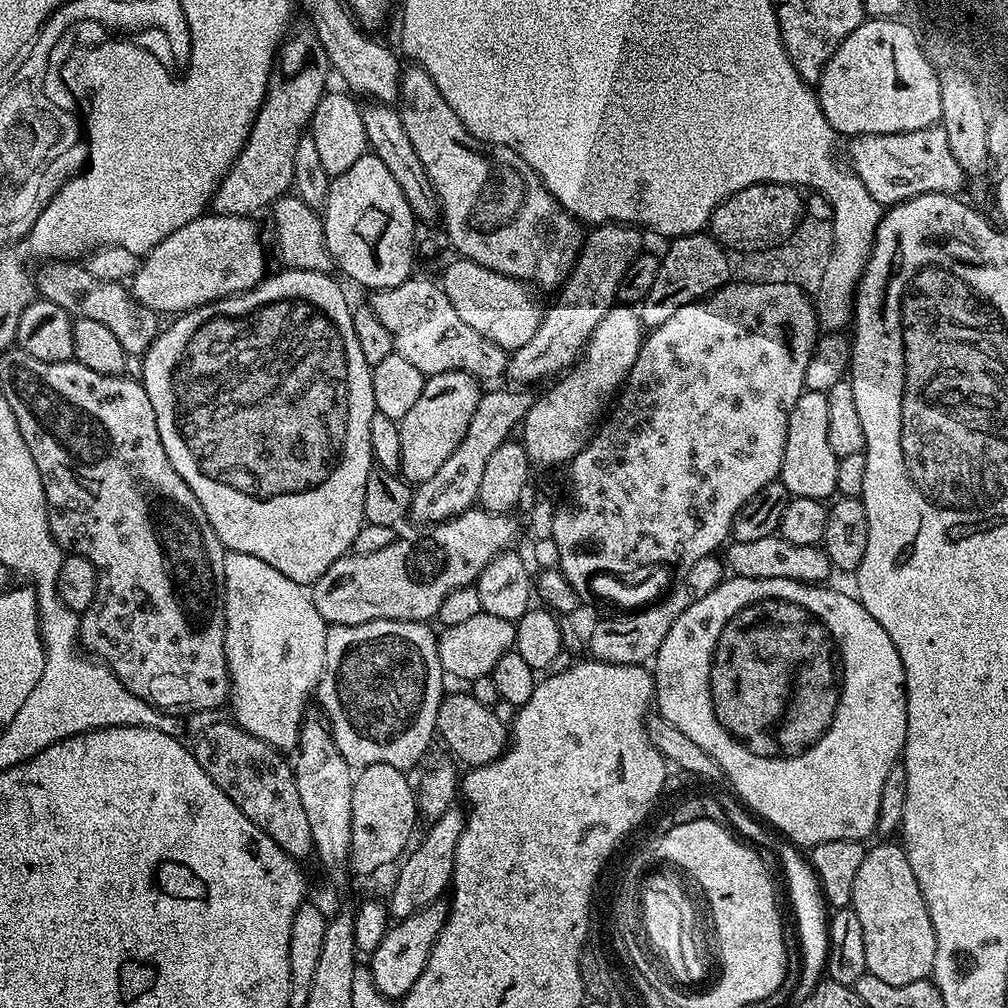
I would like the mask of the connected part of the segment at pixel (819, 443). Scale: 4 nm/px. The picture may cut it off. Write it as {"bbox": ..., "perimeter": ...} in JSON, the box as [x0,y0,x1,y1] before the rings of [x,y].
{"bbox":[778,391,836,501],"perimeter":[[[805,391],[794,402],[794,410],[790,410],[790,422],[786,426],[786,450],[782,454],[782,466],[778,479],[786,486],[789,497],[801,496],[802,498],[814,498],[827,501],[836,492],[836,455],[830,450],[830,402],[827,392]]]}

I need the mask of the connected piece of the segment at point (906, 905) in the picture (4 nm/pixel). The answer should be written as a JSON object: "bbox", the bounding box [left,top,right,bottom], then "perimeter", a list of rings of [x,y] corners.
{"bbox":[851,842,936,986],"perimeter":[[[880,842],[869,847],[862,858],[862,866],[854,878],[854,894],[851,909],[858,914],[858,922],[862,922],[862,942],[866,942],[866,966],[882,982],[890,982],[894,986],[902,986],[910,982],[927,980],[931,977],[934,966],[934,950],[936,935],[930,922],[930,914],[926,902],[922,898],[922,890],[918,890],[918,878],[914,878],[914,870],[910,870],[910,862],[899,843]]]}

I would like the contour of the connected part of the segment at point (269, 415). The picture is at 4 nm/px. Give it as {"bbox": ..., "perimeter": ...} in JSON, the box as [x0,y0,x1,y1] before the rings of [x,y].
{"bbox":[142,268,376,586],"perimeter":[[[284,268],[265,275],[259,284],[248,292],[227,296],[212,304],[203,304],[190,312],[177,315],[172,325],[165,327],[156,340],[143,353],[144,376],[142,383],[146,394],[150,394],[150,406],[154,406],[154,418],[158,418],[158,434],[166,450],[166,458],[178,470],[182,482],[194,490],[194,498],[202,506],[214,534],[229,552],[254,554],[269,566],[274,566],[278,574],[286,574],[294,582],[311,586],[315,584],[338,558],[349,555],[358,530],[365,524],[364,499],[366,498],[366,478],[374,467],[370,446],[370,418],[376,413],[372,369],[362,358],[358,338],[354,335],[352,308],[335,280],[335,275],[310,270]]]}

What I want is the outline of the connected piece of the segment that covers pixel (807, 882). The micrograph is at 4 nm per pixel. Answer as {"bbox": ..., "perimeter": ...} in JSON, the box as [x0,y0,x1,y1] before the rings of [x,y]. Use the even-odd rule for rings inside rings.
{"bbox":[739,812,830,1004],"perimeter":[[[745,812],[740,818],[739,835],[755,847],[764,849],[774,847],[777,856],[780,858],[784,874],[786,876],[786,886],[788,896],[792,906],[792,912],[796,920],[796,930],[802,952],[802,972],[798,984],[793,986],[790,992],[790,998],[793,1003],[799,1004],[813,993],[823,979],[828,961],[828,926],[830,918],[828,915],[827,901],[820,888],[820,881],[813,871],[811,863],[799,853],[799,847],[788,840],[781,840],[776,843],[775,833],[764,825],[759,819],[756,819],[751,813]],[[764,847],[764,848],[763,848]]]}

